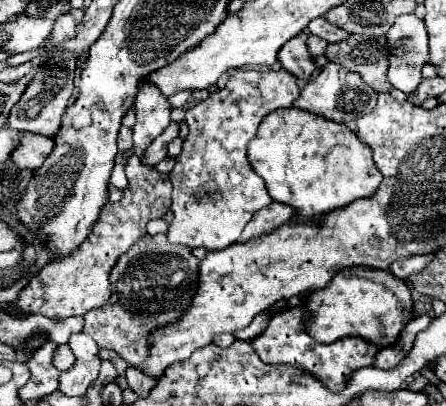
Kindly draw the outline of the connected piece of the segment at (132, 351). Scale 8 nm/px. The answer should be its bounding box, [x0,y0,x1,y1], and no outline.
[83,234,199,366]

